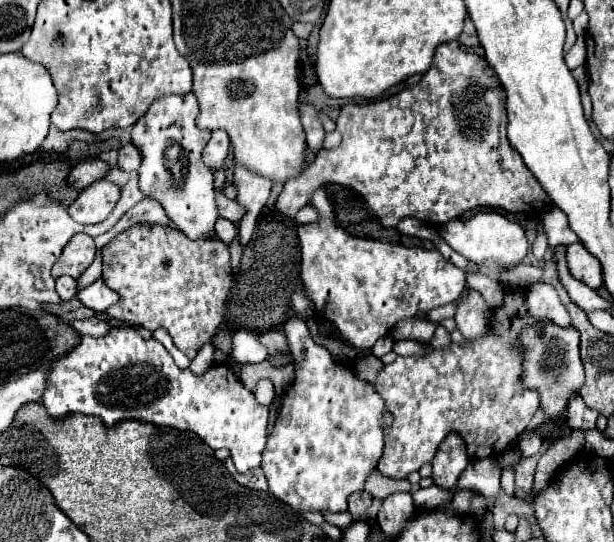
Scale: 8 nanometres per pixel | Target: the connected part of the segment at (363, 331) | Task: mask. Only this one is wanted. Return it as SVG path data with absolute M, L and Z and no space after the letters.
M318 188L312 196L312 206L320 212L320 222L318 224L306 224L306 226L296 226L298 240L300 240L300 254L302 254L302 266L300 266L300 276L304 282L304 288L308 296L314 300L314 306L318 312L324 314L326 320L330 320L342 338L350 342L354 348L368 350L374 346L374 342L396 326L396 322L412 316L424 316L430 308L450 304L458 298L462 288L466 288L466 278L460 268L450 264L448 260L442 258L442 254L432 248L406 248L400 244L392 242L380 242L372 238L356 238L342 230L336 224L332 204L328 200L328 194L324 188Z

